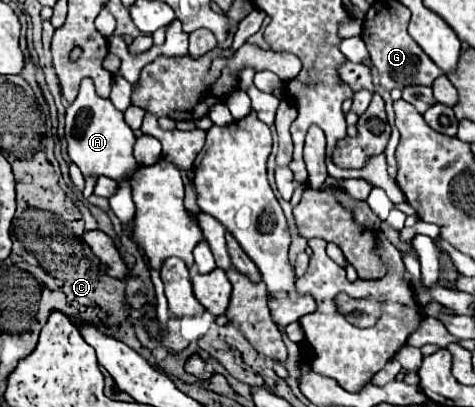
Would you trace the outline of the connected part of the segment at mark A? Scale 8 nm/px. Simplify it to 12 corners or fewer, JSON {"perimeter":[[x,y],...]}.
{"perimeter":[[82,81],[66,109],[68,155],[120,181],[136,141],[110,99]]}

